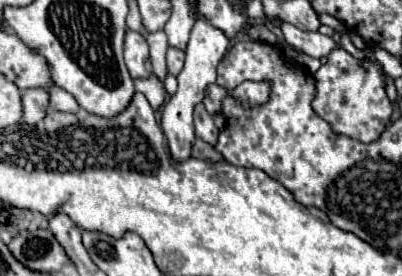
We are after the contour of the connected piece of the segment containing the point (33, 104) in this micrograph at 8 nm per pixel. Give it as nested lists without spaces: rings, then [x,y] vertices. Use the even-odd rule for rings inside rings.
[[[24,90],[22,92],[22,118],[26,124],[34,126],[46,116],[48,108],[48,92],[38,90]]]

